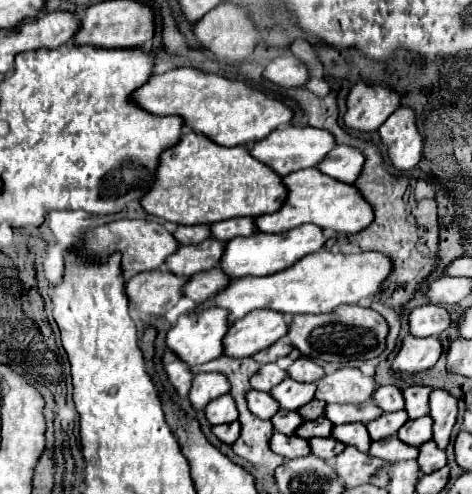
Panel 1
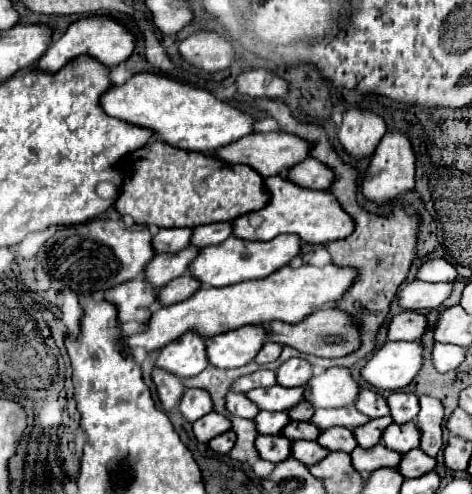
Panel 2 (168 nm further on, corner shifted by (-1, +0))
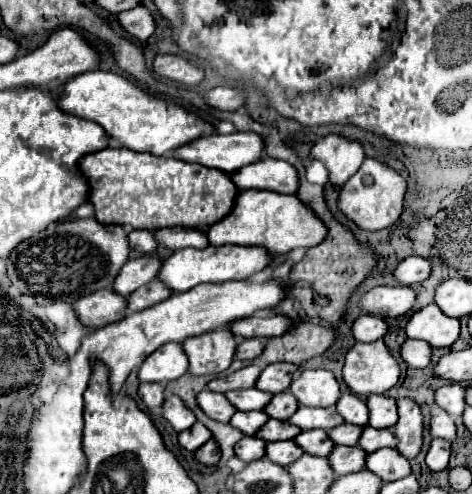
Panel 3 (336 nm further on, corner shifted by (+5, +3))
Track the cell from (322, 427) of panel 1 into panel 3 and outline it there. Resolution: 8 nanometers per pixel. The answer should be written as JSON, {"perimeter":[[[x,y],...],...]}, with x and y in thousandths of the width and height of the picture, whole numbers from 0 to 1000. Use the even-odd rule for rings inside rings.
{"perimeter":[[[574,846],[540,883],[561,895],[583,895],[583,891],[621,891],[633,874],[638,874],[638,866],[621,862],[617,854],[608,854],[608,850],[595,854],[595,850]]]}

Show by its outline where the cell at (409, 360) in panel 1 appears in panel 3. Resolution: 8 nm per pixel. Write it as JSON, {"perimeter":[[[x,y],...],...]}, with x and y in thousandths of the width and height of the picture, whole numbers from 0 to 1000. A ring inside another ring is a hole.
{"perimeter":[[[811,688],[756,692],[731,721],[727,769],[756,802],[816,798],[845,773],[850,741]]]}

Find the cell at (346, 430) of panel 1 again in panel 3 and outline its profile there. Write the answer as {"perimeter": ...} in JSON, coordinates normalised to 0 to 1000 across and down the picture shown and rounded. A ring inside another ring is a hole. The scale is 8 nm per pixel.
{"perimeter":[[[646,870],[629,887],[621,887],[629,903],[638,903],[650,919],[663,923],[697,923],[706,911],[706,895],[697,895],[697,883],[689,870]]]}

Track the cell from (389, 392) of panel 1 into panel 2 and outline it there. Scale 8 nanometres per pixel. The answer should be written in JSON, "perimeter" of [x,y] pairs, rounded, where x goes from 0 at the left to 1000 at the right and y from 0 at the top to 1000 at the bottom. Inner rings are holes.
{"perimeter":[[[765,787],[761,791],[761,804],[752,812],[752,824],[778,840],[782,848],[794,848],[794,844],[816,844],[824,836],[820,828],[820,812],[816,804],[807,804],[803,796],[786,791],[786,787]]]}

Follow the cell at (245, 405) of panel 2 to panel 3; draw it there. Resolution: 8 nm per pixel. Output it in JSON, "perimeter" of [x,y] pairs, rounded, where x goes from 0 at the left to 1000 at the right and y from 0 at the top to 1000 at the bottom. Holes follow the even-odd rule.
{"perimeter":[[[430,789],[426,798],[417,798],[417,814],[439,842],[447,842],[451,850],[464,850],[464,854],[485,854],[485,846],[498,838],[498,830],[494,830],[494,822],[485,822],[485,810],[477,806],[477,798]]]}

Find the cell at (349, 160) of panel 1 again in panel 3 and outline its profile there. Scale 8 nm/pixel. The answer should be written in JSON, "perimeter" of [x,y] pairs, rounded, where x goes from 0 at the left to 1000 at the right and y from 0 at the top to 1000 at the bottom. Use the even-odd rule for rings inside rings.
{"perimeter":[[[557,320],[536,336],[511,340],[502,352],[489,352],[489,364],[506,385],[578,385],[591,393],[625,393],[633,377],[629,340],[604,324]]]}

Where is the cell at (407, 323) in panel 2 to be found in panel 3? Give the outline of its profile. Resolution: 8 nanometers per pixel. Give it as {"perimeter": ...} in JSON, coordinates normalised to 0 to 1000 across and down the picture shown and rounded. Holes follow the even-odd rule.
{"perimeter":[[[773,636],[752,648],[748,656],[748,680],[756,692],[794,692],[807,688],[824,672],[824,656],[816,644],[799,644],[794,636]]]}

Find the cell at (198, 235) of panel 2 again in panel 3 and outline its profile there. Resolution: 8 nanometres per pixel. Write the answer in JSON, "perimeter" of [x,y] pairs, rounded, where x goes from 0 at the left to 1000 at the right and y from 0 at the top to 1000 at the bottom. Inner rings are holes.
{"perimeter":[[[341,462],[328,470],[328,482],[337,498],[362,502],[362,506],[383,506],[383,502],[439,502],[443,486],[430,466],[422,462]]]}

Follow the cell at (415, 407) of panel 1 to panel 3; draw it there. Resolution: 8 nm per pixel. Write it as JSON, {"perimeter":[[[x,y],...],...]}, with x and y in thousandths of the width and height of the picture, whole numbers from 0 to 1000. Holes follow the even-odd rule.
{"perimeter":[[[782,802],[782,862],[790,866],[833,866],[841,858],[841,810],[820,802]]]}

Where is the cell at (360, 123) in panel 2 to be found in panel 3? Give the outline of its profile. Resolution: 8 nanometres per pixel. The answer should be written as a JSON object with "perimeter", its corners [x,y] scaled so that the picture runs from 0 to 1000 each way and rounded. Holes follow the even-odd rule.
{"perimeter":[[[693,271],[663,296],[659,316],[693,332],[697,364],[706,372],[727,377],[769,332],[773,304],[761,283],[735,283],[718,271]]]}

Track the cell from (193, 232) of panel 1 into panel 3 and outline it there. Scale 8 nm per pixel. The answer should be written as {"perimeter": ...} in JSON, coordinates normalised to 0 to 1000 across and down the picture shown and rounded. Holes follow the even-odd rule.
{"perimeter":[[[282,466],[282,470],[273,470],[273,494],[290,514],[320,514],[337,502],[333,482],[324,482],[320,466]]]}

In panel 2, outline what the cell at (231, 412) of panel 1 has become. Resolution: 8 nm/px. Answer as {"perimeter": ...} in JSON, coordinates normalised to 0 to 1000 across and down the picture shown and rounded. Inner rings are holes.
{"perimeter":[[[456,832],[439,836],[439,844],[426,844],[422,852],[409,856],[409,881],[422,897],[443,897],[451,885],[460,885],[485,868],[489,868],[485,848]]]}

